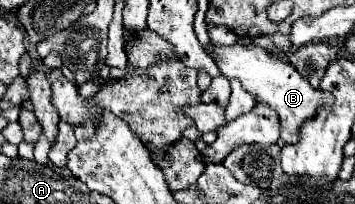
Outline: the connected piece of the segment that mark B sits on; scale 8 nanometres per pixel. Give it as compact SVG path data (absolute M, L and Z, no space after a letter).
M241 44L213 46L211 56L217 62L223 76L227 76L229 80L237 78L247 92L257 96L257 102L269 104L279 114L281 138L287 144L295 144L299 140L299 126L303 126L303 122L315 118L315 114L321 108L331 106L331 94L323 94L323 90L313 88L303 76L297 74L297 70L289 62L283 62L265 48L241 46Z

